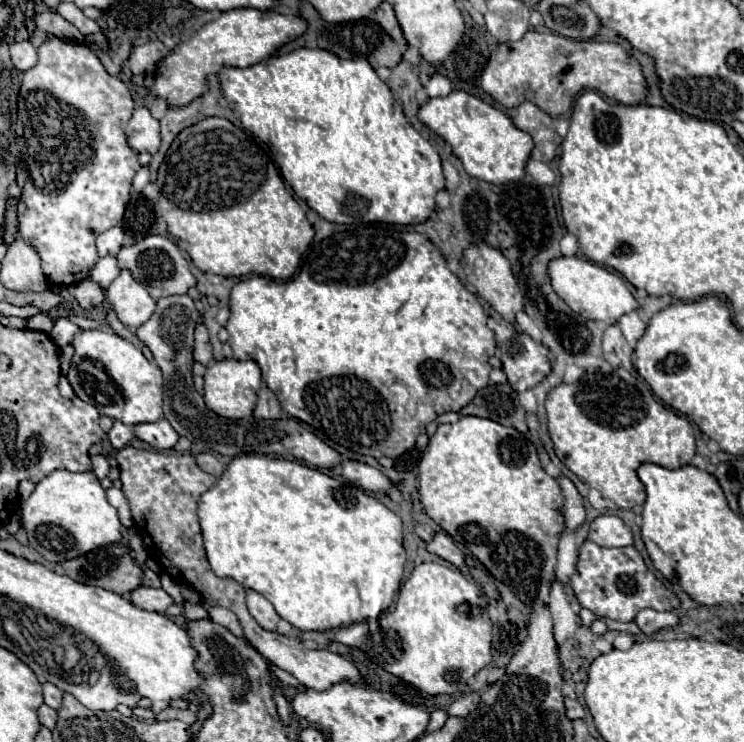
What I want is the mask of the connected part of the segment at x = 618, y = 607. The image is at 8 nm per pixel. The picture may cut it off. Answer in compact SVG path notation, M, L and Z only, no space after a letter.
M587 540L579 552L577 570L571 578L571 588L583 608L591 612L617 620L617 622L635 622L635 616L643 608L653 610L675 610L679 608L679 598L669 592L661 580L645 566L641 554L633 548L603 548Z

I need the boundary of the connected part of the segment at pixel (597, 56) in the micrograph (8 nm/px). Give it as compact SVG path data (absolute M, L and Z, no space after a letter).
M527 30L521 40L499 44L493 50L481 76L481 88L501 106L517 108L523 102L533 102L553 118L567 112L575 96L585 90L597 90L621 104L639 104L647 98L641 64L623 46L595 40L579 42L535 30Z

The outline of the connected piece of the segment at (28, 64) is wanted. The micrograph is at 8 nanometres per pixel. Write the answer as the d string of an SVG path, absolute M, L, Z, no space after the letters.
M29 40L9 44L9 52L11 52L11 62L17 70L29 70L37 64L37 50Z

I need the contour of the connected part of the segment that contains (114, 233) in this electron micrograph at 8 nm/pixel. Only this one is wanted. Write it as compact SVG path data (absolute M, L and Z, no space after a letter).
M113 226L109 230L105 230L103 234L97 236L97 252L99 256L107 256L107 254L113 254L117 256L117 252L121 250L123 246L123 226Z

